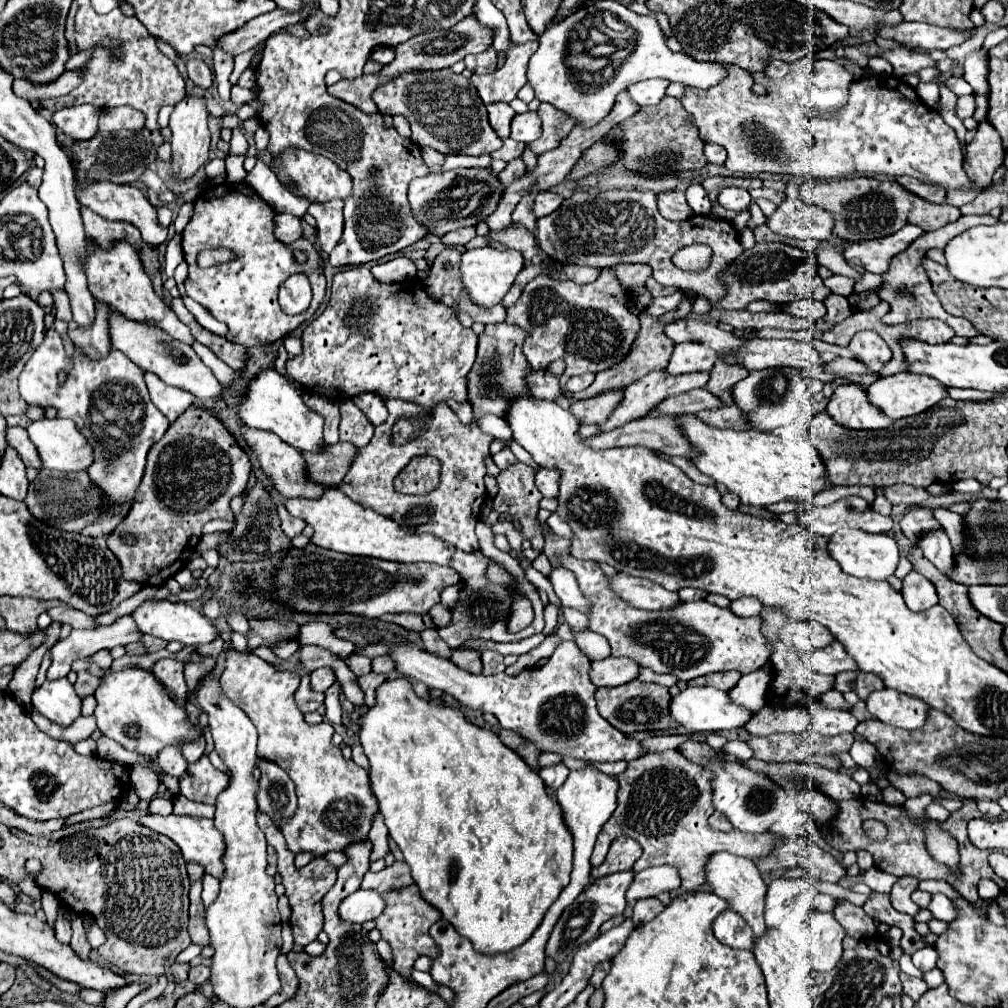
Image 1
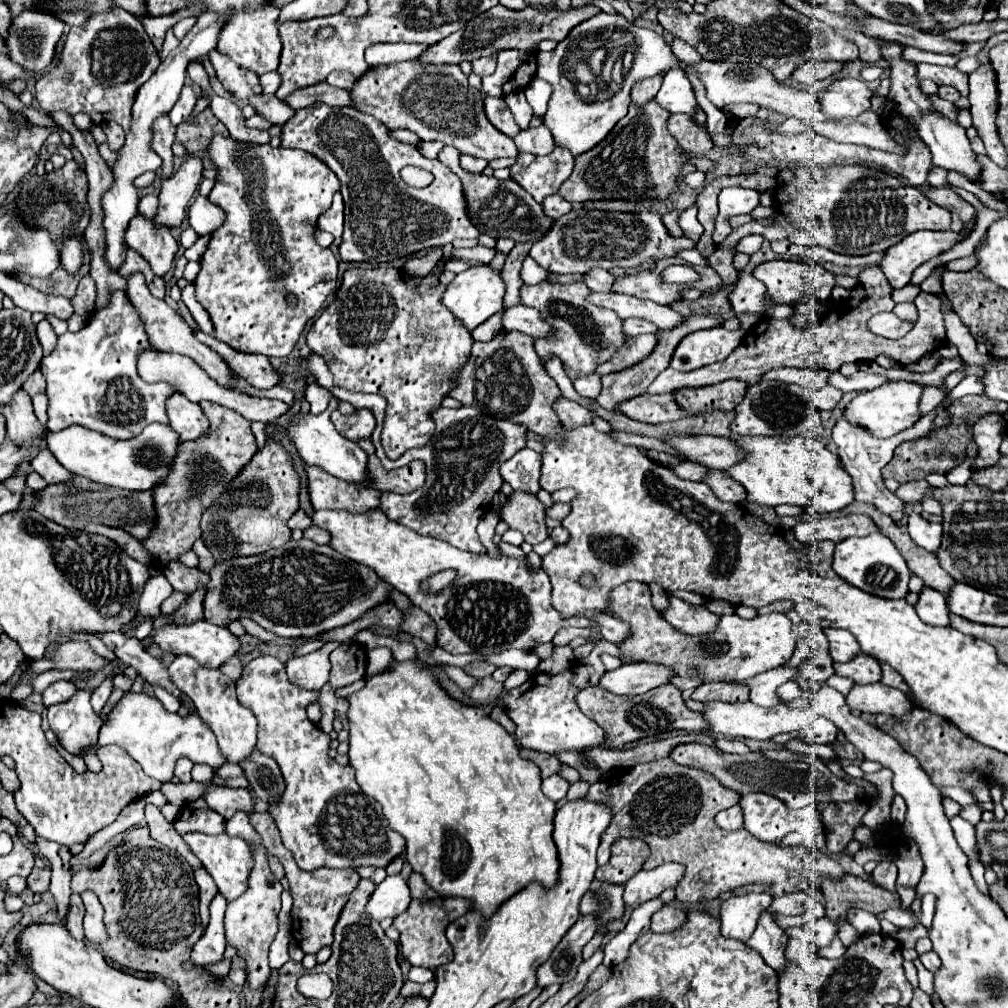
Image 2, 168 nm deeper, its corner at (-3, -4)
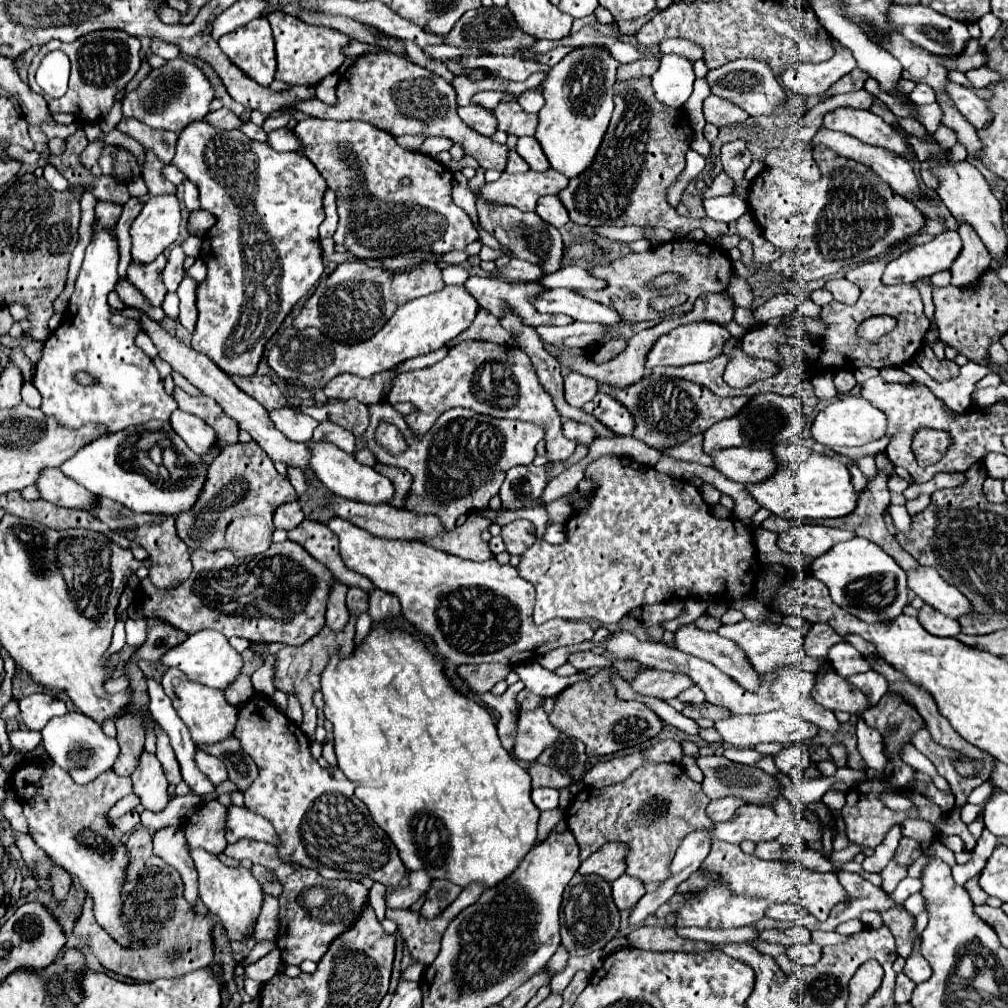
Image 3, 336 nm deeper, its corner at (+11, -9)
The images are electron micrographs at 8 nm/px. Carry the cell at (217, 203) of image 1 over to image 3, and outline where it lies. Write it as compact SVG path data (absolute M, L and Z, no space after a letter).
M208 121L192 123L192 125L188 125L188 129L184 129L178 135L176 155L174 155L172 163L200 189L202 207L216 217L214 227L208 229L208 233L204 237L204 243L202 243L202 255L200 257L208 265L208 277L206 277L206 281L202 281L198 285L198 293L196 293L196 297L198 297L198 301L196 301L196 305L198 305L198 323L196 323L194 337L192 337L192 349L196 349L198 353L204 353L210 361L214 361L230 377L232 375L240 375L240 377L254 375L256 367L258 367L258 361L264 353L266 341L276 333L276 329L280 327L284 317L290 313L290 309L300 301L300 297L304 297L316 285L316 281L320 279L320 275L324 271L322 249L320 249L320 239L318 239L318 227L326 217L324 207L322 207L322 197L324 197L324 191L328 189L328 185L326 185L324 177L320 177L318 169L312 165L312 161L306 155L302 155L302 153L278 153L268 143L258 143L258 141L248 139L240 129L224 131L224 129L218 129L218 127L210 125Z

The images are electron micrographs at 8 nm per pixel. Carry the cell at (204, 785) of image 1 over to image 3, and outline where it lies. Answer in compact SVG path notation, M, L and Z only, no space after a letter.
M228 807L228 833L226 839L230 843L236 843L240 839L254 839L254 841L264 841L268 845L280 847L280 839L272 827L272 823L246 807Z

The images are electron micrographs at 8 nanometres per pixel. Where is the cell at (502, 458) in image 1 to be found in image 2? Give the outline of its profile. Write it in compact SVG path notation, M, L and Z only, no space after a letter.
M522 448L500 466L500 474L514 490L536 494L540 490L540 454L530 448Z

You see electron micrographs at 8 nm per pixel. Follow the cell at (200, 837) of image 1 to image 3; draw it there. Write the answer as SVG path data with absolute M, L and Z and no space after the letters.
M192 849L192 859L198 869L200 899L208 907L208 911L214 913L222 921L228 939L230 941L246 941L248 937L254 937L256 921L258 921L262 903L266 897L262 891L262 885L254 879L254 875L248 869L226 867L216 855L212 855L204 849Z

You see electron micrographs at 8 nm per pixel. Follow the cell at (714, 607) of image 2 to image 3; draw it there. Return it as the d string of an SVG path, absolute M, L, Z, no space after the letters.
M704 613L704 615L702 615L694 625L696 625L698 629L702 627L702 629L706 629L706 631L718 631L722 623L720 623L720 619L714 619L714 617L710 617L710 615Z

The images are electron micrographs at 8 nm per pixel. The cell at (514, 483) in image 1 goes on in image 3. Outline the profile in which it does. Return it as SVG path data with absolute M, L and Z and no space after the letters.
M518 519L502 527L502 539L510 555L522 555L536 541L536 529L530 521Z

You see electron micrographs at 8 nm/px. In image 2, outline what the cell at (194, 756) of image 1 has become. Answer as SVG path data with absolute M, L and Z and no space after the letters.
M194 764L192 780L198 780L198 782L210 782L212 776L214 776L214 770L212 770L208 764Z

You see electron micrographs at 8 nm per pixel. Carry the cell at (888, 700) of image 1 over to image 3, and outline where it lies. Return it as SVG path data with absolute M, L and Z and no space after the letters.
M828 669L826 675L822 675L814 689L812 697L816 703L830 711L846 711L846 713L862 713L870 709L868 699L860 689L856 689L852 683L848 683L844 677L836 675L834 669Z

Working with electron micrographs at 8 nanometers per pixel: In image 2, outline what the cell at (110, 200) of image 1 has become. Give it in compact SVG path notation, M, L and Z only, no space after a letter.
M136 214L130 220L126 228L126 242L150 262L156 276L164 276L172 268L174 254L178 252L178 242L170 230L142 214Z

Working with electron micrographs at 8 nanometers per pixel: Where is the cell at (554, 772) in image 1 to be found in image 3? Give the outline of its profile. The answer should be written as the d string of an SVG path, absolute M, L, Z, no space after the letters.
M550 787L532 789L532 801L534 801L534 805L536 805L540 811L556 809L556 807L558 807L558 797L560 797L560 793L558 793L556 789L550 789Z

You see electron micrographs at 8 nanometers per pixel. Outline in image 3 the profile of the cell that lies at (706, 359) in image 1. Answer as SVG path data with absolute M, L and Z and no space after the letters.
M696 321L696 323L686 323L678 325L676 329L668 331L666 335L658 337L652 345L652 349L646 355L646 369L654 369L656 365L688 365L688 363L700 363L708 361L712 357L718 357L722 353L724 343L730 339L730 333L724 325L718 325L714 321Z

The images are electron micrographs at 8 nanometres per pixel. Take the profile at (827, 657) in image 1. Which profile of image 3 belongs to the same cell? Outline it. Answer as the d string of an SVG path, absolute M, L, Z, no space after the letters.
M872 671L872 673L860 673L856 677L848 677L848 681L854 687L862 689L862 693L868 697L870 705L876 705L884 697L884 693L888 691L888 681L880 673L876 673L876 671Z

